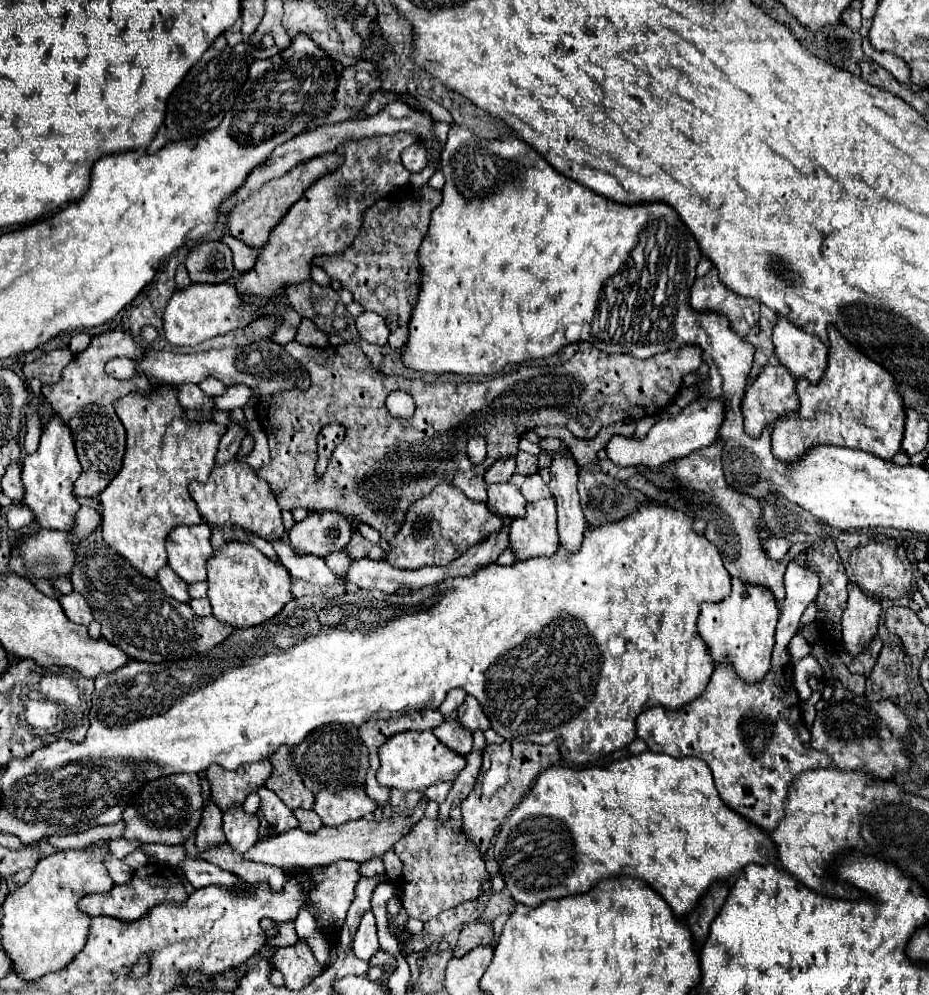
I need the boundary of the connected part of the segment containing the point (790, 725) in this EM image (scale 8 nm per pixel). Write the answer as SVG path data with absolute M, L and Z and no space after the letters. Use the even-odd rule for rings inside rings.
M794 561L788 563L784 573L784 587L786 587L786 599L782 603L780 621L776 627L776 645L772 653L772 667L770 671L756 683L746 683L738 673L732 669L732 665L722 659L718 667L714 667L714 673L710 677L710 683L706 691L690 701L688 705L672 711L666 707L650 707L642 711L636 719L636 735L646 741L650 751L660 751L670 757L698 757L708 763L712 769L716 789L722 797L722 801L742 815L744 819L752 821L754 825L762 827L762 831L770 833L778 827L780 819L784 817L784 799L788 793L788 785L794 777L798 777L802 771L808 769L826 769L832 765L830 755L824 751L816 751L810 745L810 731L802 723L802 711L800 711L800 699L792 685L792 657L788 653L790 639L798 633L798 621L804 613L804 609L816 599L820 591L818 575L812 575L808 567L802 567Z

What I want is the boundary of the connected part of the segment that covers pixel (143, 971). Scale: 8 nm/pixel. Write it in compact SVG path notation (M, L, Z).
M142 955L142 957L138 959L138 963L134 963L134 967L130 969L130 977L138 979L138 977L144 977L144 975L148 975L148 971L150 971L150 957Z

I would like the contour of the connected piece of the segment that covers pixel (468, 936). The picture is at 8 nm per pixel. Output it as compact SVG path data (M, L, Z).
M474 921L468 923L458 939L458 945L454 949L454 957L464 957L468 951L472 951L478 945L488 945L494 939L494 929L492 923L486 921Z

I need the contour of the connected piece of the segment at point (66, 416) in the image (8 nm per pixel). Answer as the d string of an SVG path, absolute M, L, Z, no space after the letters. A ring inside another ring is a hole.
M108 331L96 335L92 337L92 345L86 351L74 355L74 359L66 365L66 369L62 371L62 379L58 383L42 387L46 403L50 403L54 413L60 415L60 419L70 427L76 443L76 455L82 465L82 473L76 481L78 497L98 497L100 491L108 487L108 483L116 477L116 473L122 467L122 457L126 449L126 431L114 411L114 401L132 391L140 391L144 395L150 395L150 391L154 391L154 387L144 375L118 381L104 371L104 365L108 363L108 359L117 356L140 360L143 353L144 350L126 331Z

